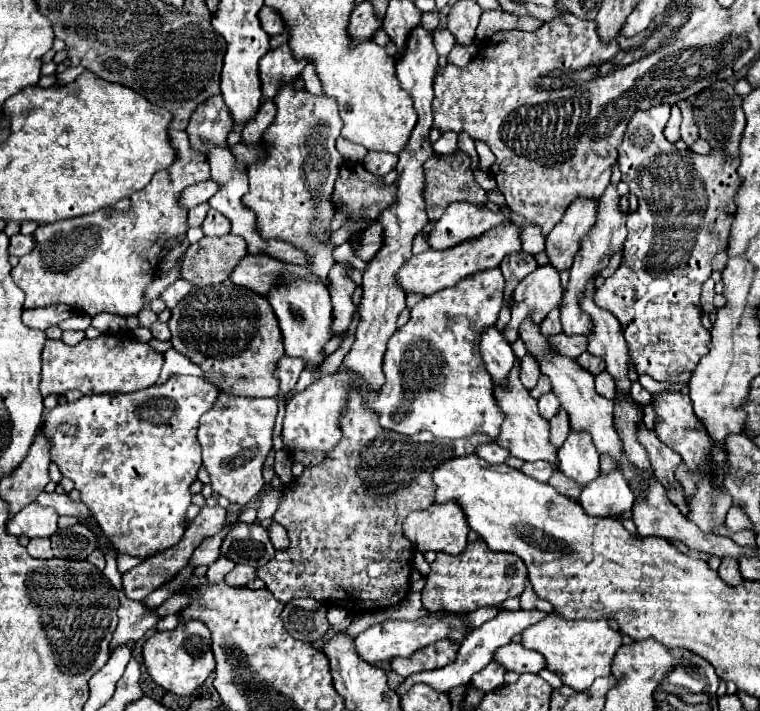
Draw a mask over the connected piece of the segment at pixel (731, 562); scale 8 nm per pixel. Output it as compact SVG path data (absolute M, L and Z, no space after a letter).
M728 556L722 558L722 564L720 564L718 572L720 572L720 576L724 578L726 584L740 584L740 580L742 580L742 576L738 572L736 558L728 558Z

